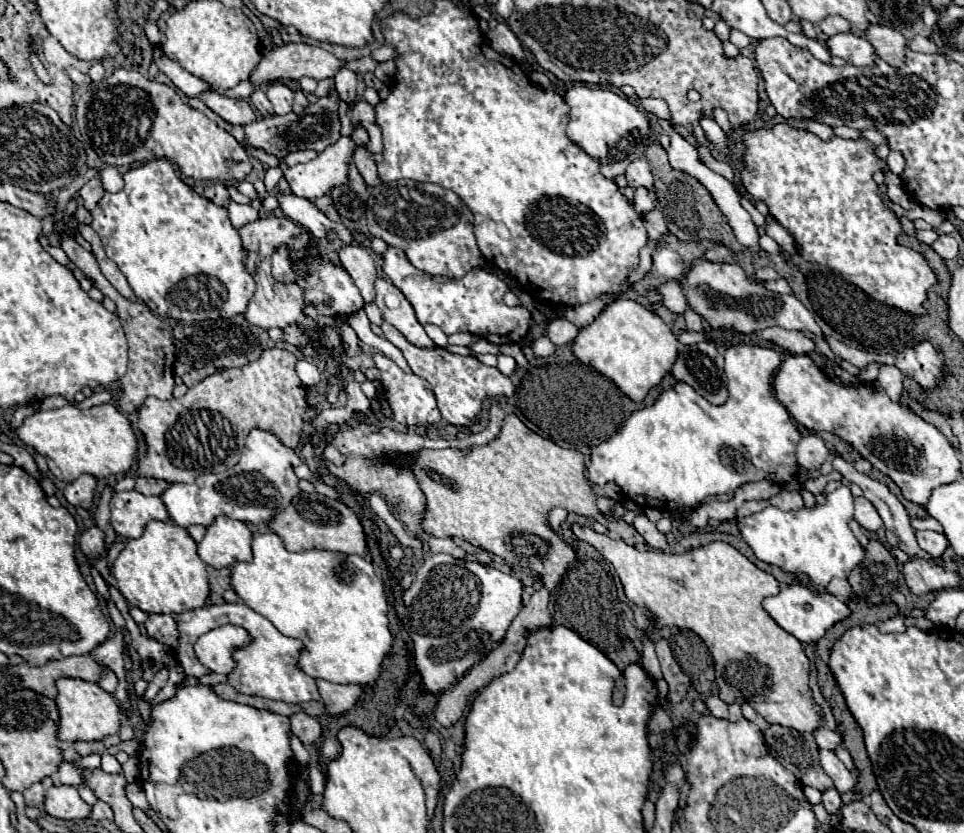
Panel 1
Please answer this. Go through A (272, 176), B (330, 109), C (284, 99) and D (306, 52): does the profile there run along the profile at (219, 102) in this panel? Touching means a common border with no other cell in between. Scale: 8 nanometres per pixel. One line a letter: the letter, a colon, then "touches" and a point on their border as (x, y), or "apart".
A: apart
B: touches (251, 122)
C: apart
D: apart

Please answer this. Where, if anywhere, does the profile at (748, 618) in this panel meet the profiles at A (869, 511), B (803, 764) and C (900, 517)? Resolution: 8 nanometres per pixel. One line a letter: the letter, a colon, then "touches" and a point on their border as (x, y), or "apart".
A: apart
B: touches (786, 726)
C: apart

